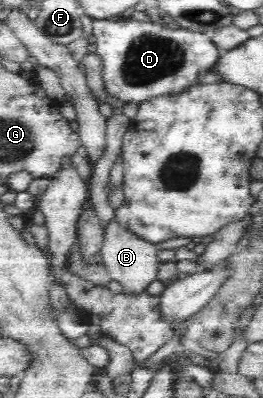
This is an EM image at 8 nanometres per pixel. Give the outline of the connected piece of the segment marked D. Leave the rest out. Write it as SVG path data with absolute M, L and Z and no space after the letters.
M145 18L122 21L93 19L95 43L92 51L101 57L106 94L125 103L141 105L165 95L179 95L197 84L197 76L217 70L221 55L215 44L201 32L185 28L163 28L159 24L141 22Z

